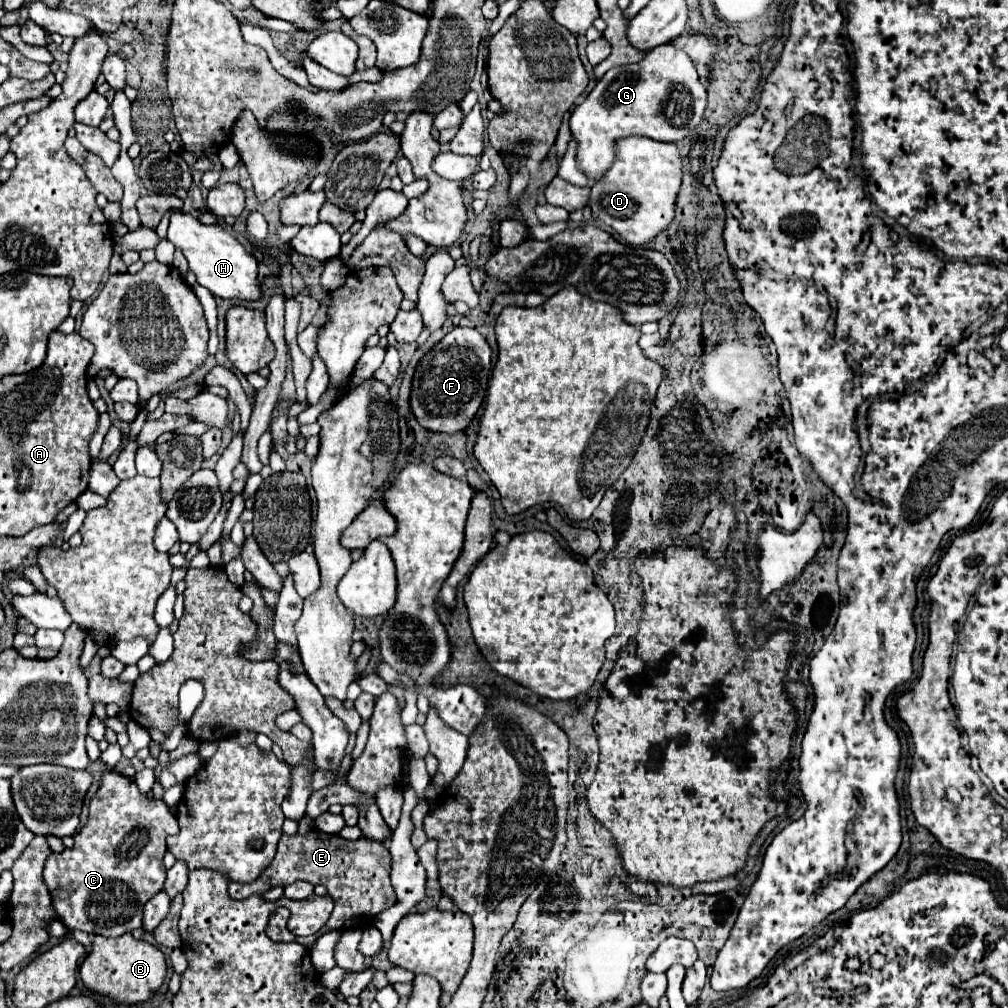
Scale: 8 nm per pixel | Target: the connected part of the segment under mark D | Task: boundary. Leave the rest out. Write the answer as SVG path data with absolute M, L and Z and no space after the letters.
M626 137L618 141L612 169L592 185L590 209L594 219L612 227L628 243L642 247L652 243L654 237L674 221L680 185L682 157L674 143L658 143L648 137Z

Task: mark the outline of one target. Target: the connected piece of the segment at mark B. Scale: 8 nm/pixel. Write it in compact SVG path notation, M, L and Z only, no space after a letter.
M132 933L114 939L96 935L92 941L92 949L80 967L80 977L88 989L108 995L118 1003L130 1005L130 1003L148 1001L164 983L166 969L168 967L166 967L164 953L152 943L134 939Z

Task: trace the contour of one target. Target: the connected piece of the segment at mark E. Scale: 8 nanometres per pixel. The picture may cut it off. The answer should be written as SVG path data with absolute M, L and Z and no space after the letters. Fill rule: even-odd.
M318 829L308 831L306 835L282 835L278 843L278 853L272 861L272 865L266 869L266 875L262 873L254 883L240 885L240 883L230 883L228 893L232 899L236 897L250 897L250 895L262 895L262 883L266 881L268 885L274 885L272 881L278 883L278 879L288 879L280 883L294 883L298 879L308 879L310 883L320 883L328 889L328 895L334 899L334 911L326 925L316 933L322 935L332 929L356 929L370 925L382 911L390 909L396 903L396 893L390 885L390 865L392 865L392 855L390 851L378 843L378 841L368 841L364 837L356 841L342 839L340 835L330 835L330 833L320 833ZM270 873L292 873L290 877L278 877Z

